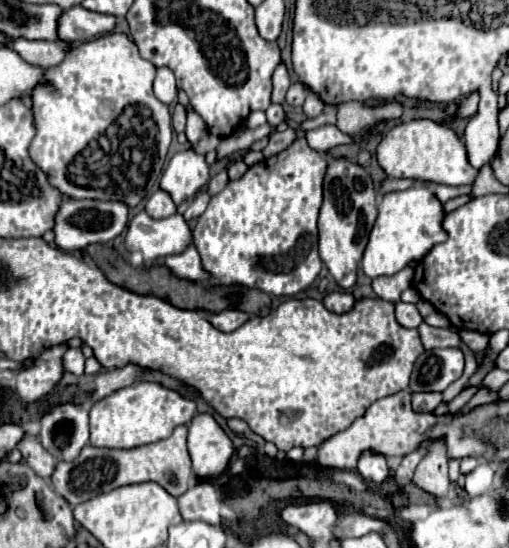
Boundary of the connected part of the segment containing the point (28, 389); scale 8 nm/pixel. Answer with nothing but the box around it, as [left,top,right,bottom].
[16,345,62,401]

